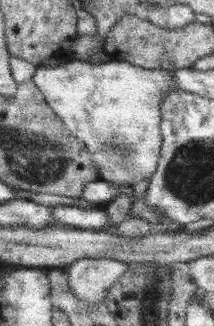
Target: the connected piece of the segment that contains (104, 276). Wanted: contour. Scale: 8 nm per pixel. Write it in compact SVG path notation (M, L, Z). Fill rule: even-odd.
M80 258L67 266L68 288L88 304L104 302L106 291L118 281L124 271L134 271L132 263L111 258Z

